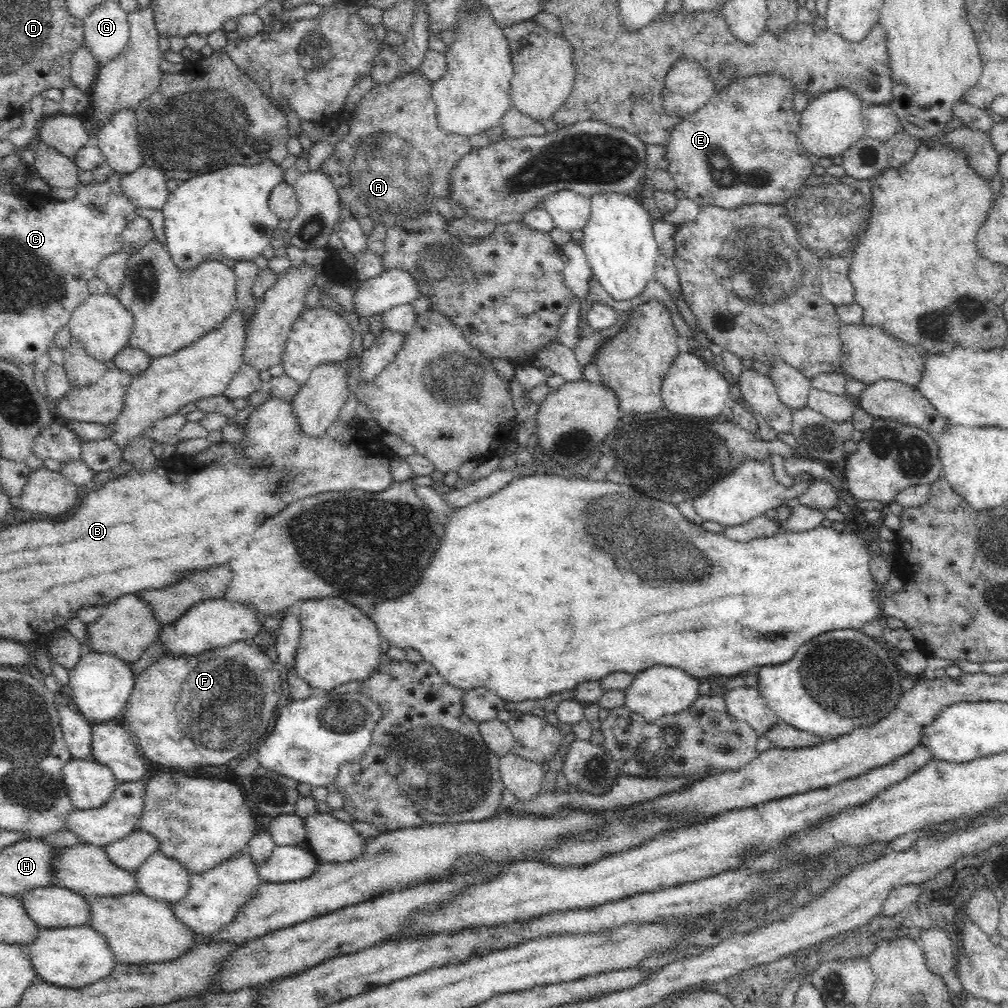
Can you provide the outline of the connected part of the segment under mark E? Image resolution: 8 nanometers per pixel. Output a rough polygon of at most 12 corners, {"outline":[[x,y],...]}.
{"outline":[[787,78],[728,84],[664,154],[698,205],[784,205],[814,168]]}

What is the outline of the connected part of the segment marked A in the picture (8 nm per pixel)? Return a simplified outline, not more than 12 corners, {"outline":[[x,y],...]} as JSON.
{"outline":[[419,72],[376,83],[321,165],[389,229],[449,199],[473,147]]}

